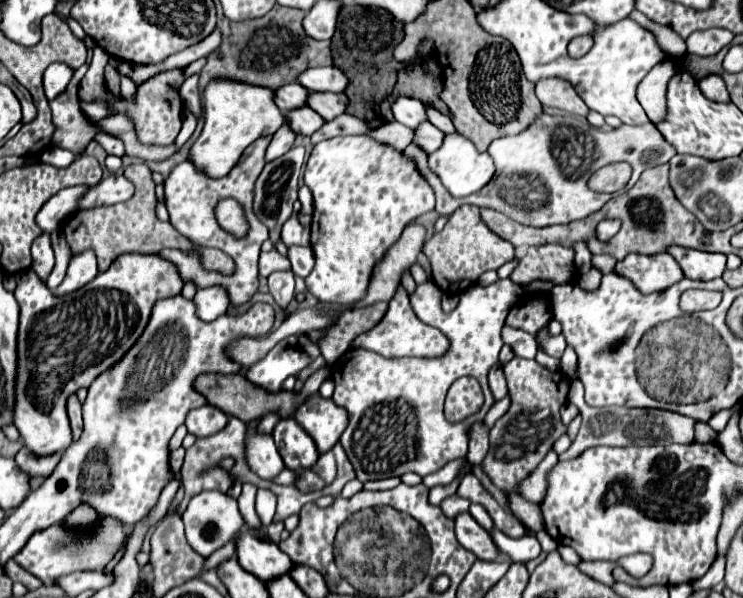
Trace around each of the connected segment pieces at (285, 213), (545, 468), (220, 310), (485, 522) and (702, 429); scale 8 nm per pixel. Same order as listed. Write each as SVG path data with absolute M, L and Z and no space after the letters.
M293 146L281 158L267 162L255 182L253 210L257 218L269 228L269 240L273 246L277 246L281 228L289 220L289 204L295 202L289 196L289 168L301 168L303 156L305 148Z
M551 450L551 452L547 454L547 458L543 458L543 462L537 466L537 470L535 470L527 480L521 482L519 492L521 492L527 500L531 500L531 502L535 502L535 504L543 502L543 498L545 498L545 494L547 494L547 474L553 470L555 464L557 464L557 454Z
M207 286L195 294L197 312L203 320L215 320L219 314L225 314L229 308L229 294L223 286Z
M471 504L469 506L469 512L471 512L471 516L487 530L487 532L491 532L493 530L493 520L491 520L491 516L487 514L487 510L483 510L483 506L479 506L479 504Z
M699 422L695 430L695 440L715 440L717 433L708 425L708 423Z

